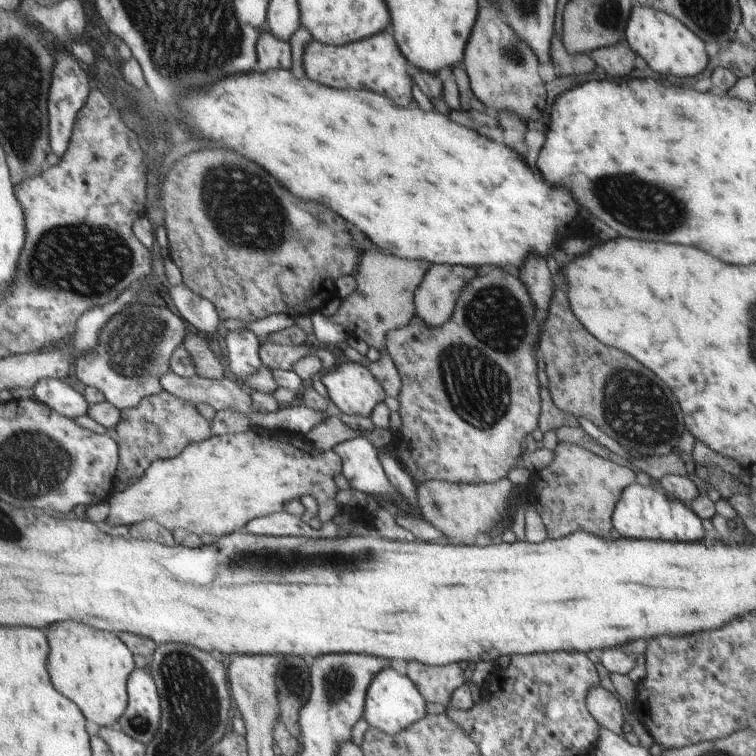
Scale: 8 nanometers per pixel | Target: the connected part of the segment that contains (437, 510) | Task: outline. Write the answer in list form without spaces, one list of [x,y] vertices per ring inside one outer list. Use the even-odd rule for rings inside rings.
[[[507,477],[492,483],[447,484],[430,480],[416,486],[415,500],[420,519],[440,531],[444,540],[451,544],[470,545],[477,534],[489,532],[504,522],[505,510],[511,502],[513,486]]]

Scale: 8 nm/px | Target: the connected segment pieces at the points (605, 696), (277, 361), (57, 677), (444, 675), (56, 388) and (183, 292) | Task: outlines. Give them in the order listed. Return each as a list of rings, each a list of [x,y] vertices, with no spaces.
[[[591,686],[586,695],[586,707],[594,715],[595,722],[599,722],[599,726],[607,728],[613,734],[623,735],[621,726],[626,718],[625,711],[613,693],[601,686]]]
[[[262,338],[260,355],[262,364],[269,370],[286,370],[299,358],[308,354],[307,346],[280,345],[268,338]]]
[[[57,622],[49,626],[47,638],[51,642],[47,666],[55,688],[71,698],[100,728],[119,727],[129,704],[128,683],[136,669],[135,652],[115,632],[103,632],[79,622]]]
[[[415,660],[407,662],[407,678],[418,688],[419,694],[427,702],[437,702],[447,707],[451,694],[464,682],[463,671],[457,663],[441,666],[427,666]]]
[[[43,379],[34,390],[37,399],[70,419],[89,415],[90,404],[86,396],[61,379]]]
[[[187,285],[170,286],[169,294],[177,313],[200,333],[213,333],[222,324],[214,301],[193,292]]]

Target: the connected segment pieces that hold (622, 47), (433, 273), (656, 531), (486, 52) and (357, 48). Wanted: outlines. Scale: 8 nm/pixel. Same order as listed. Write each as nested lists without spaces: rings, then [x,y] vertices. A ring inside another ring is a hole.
[[[619,41],[613,45],[592,50],[589,55],[596,66],[603,68],[607,76],[611,78],[625,76],[633,68],[637,55],[627,45]]]
[[[431,266],[414,292],[415,317],[431,328],[443,325],[473,274],[475,270],[465,266]]]
[[[637,482],[627,486],[619,510],[615,510],[615,530],[621,538],[699,542],[703,538],[703,526],[699,517],[695,518],[689,508],[672,496],[667,497],[660,487],[650,484],[643,486]]]
[[[495,4],[479,8],[478,20],[475,21],[474,30],[471,30],[469,40],[465,42],[465,52],[463,52],[461,60],[473,96],[482,102],[489,112],[509,110],[525,121],[539,118],[541,110],[545,108],[545,90],[543,90],[543,84],[537,74],[537,58],[531,52],[531,46],[527,46],[523,40],[519,40],[515,36],[513,28],[507,26],[507,22],[503,22]]]
[[[385,30],[341,46],[327,46],[312,39],[302,56],[303,72],[313,82],[331,88],[365,88],[383,94],[405,108],[411,102],[411,80],[407,76],[407,60],[403,60],[403,54],[399,54],[399,51],[397,43]]]

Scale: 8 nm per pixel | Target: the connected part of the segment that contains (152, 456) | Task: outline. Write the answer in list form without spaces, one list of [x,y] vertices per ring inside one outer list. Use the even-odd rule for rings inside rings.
[[[165,390],[143,398],[136,407],[124,409],[116,431],[127,443],[120,446],[118,464],[119,478],[123,480],[125,474],[127,482],[130,478],[143,478],[153,461],[175,458],[190,444],[203,442],[213,435],[211,421],[203,418],[193,403],[175,398]]]

